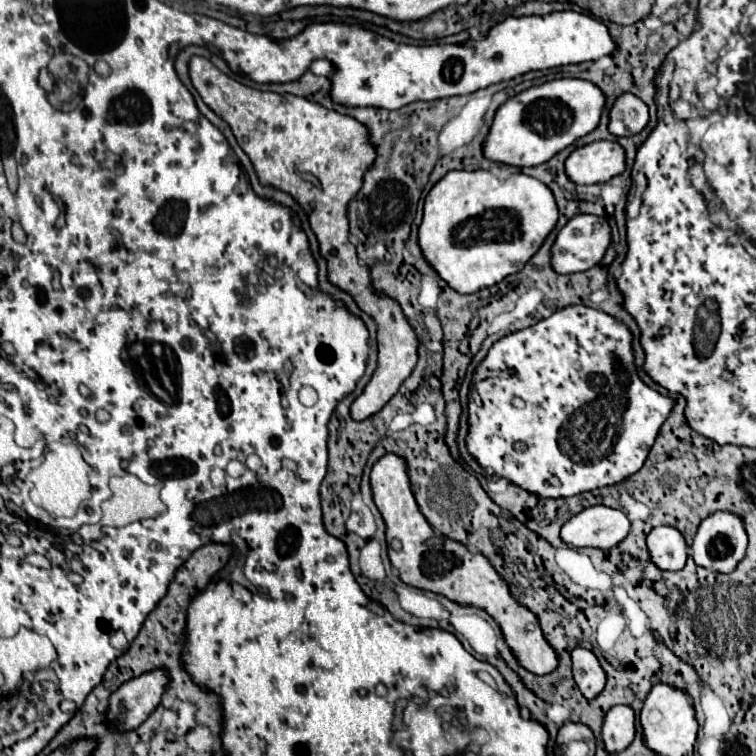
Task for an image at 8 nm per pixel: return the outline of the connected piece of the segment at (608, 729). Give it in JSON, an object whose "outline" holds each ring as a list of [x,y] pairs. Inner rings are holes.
{"outline":[[[616,705],[606,713],[602,725],[602,739],[608,753],[624,751],[636,735],[636,715],[628,705]]]}

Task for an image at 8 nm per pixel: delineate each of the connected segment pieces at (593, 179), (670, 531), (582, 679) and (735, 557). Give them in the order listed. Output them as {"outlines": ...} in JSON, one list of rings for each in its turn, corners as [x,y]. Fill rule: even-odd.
{"outlines":[[[[594,141],[574,149],[566,161],[566,173],[574,183],[606,183],[626,171],[626,151],[616,141]]],[[[670,525],[654,527],[648,533],[648,551],[652,561],[666,571],[678,571],[686,565],[688,551],[686,551],[684,535]]],[[[576,647],[572,651],[572,673],[586,699],[594,699],[606,685],[606,673],[590,649]]],[[[716,511],[700,523],[694,543],[692,543],[692,557],[694,557],[696,565],[712,567],[720,573],[730,573],[736,569],[736,565],[744,557],[746,545],[748,545],[748,535],[746,535],[744,519],[730,511]]]]}

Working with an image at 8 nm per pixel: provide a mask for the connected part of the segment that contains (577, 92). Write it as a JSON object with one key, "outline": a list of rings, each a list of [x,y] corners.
{"outline":[[[554,79],[530,87],[508,99],[496,111],[490,135],[484,143],[484,155],[492,161],[516,167],[534,167],[550,161],[556,153],[600,125],[604,105],[606,95],[602,89],[584,79]]]}

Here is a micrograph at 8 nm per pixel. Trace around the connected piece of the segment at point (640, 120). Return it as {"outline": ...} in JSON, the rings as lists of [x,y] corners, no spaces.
{"outline":[[[622,93],[610,111],[608,131],[616,137],[632,137],[640,133],[648,121],[648,105],[632,93]]]}

